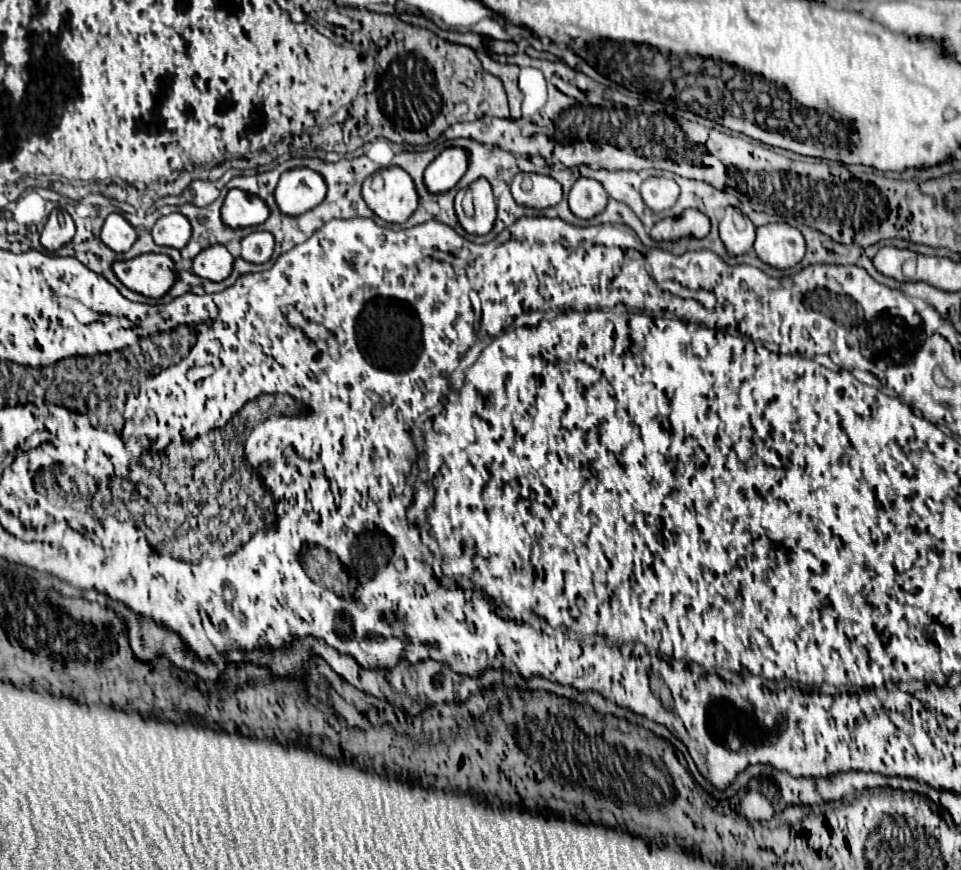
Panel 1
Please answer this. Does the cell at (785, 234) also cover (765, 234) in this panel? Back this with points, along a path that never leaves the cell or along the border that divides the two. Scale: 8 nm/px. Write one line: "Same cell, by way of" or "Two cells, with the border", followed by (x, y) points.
Same cell, by way of (775, 236)

